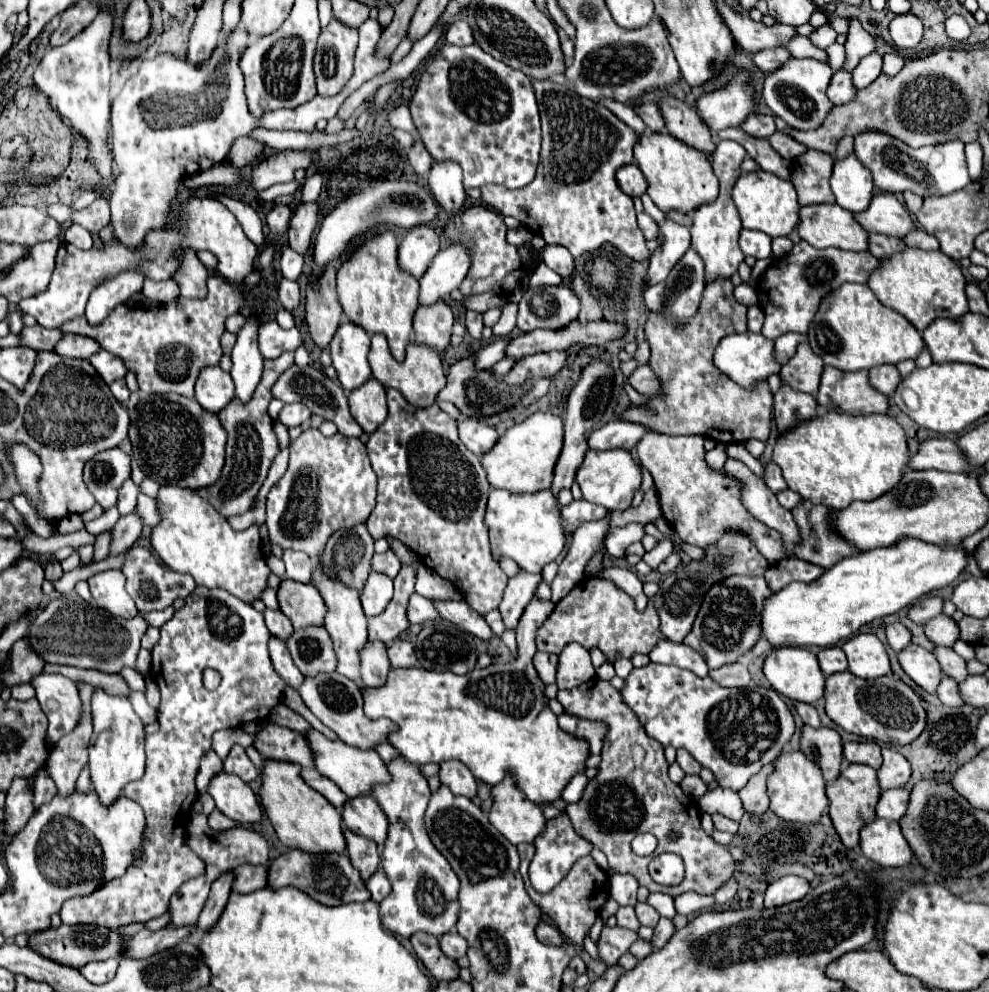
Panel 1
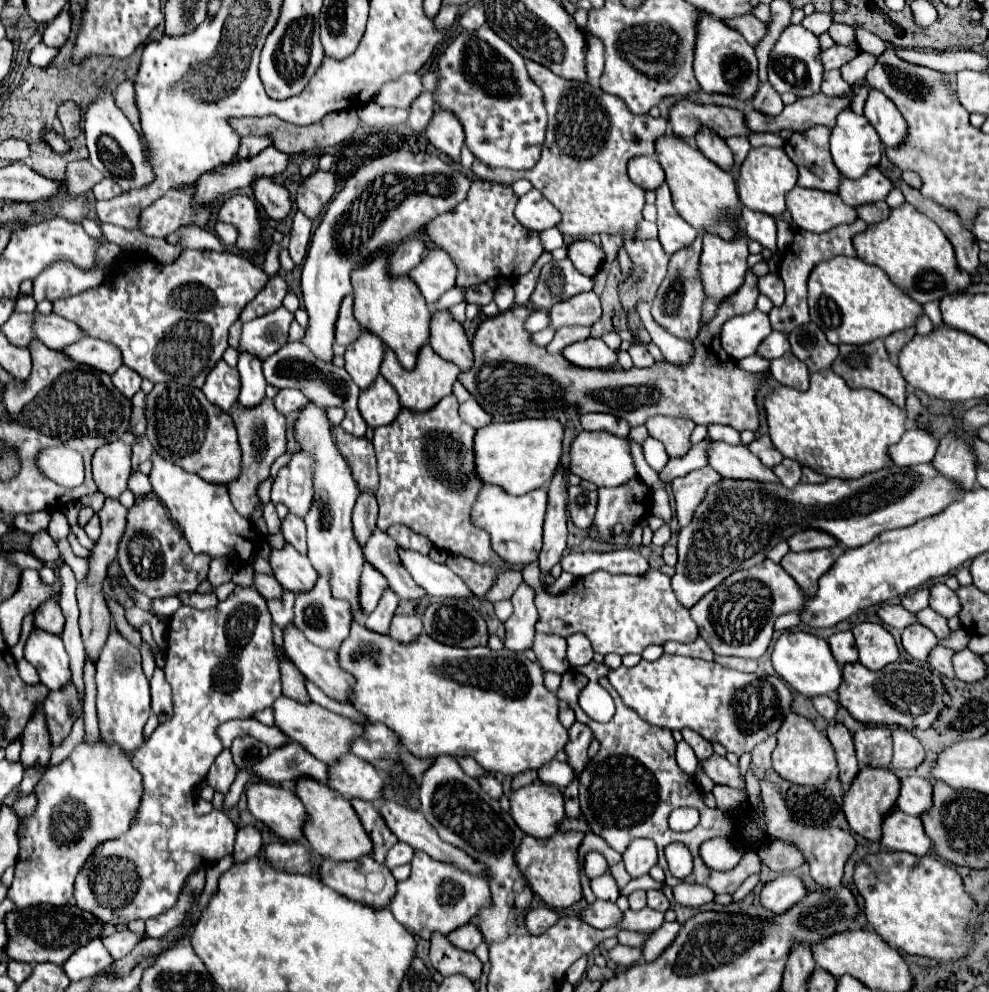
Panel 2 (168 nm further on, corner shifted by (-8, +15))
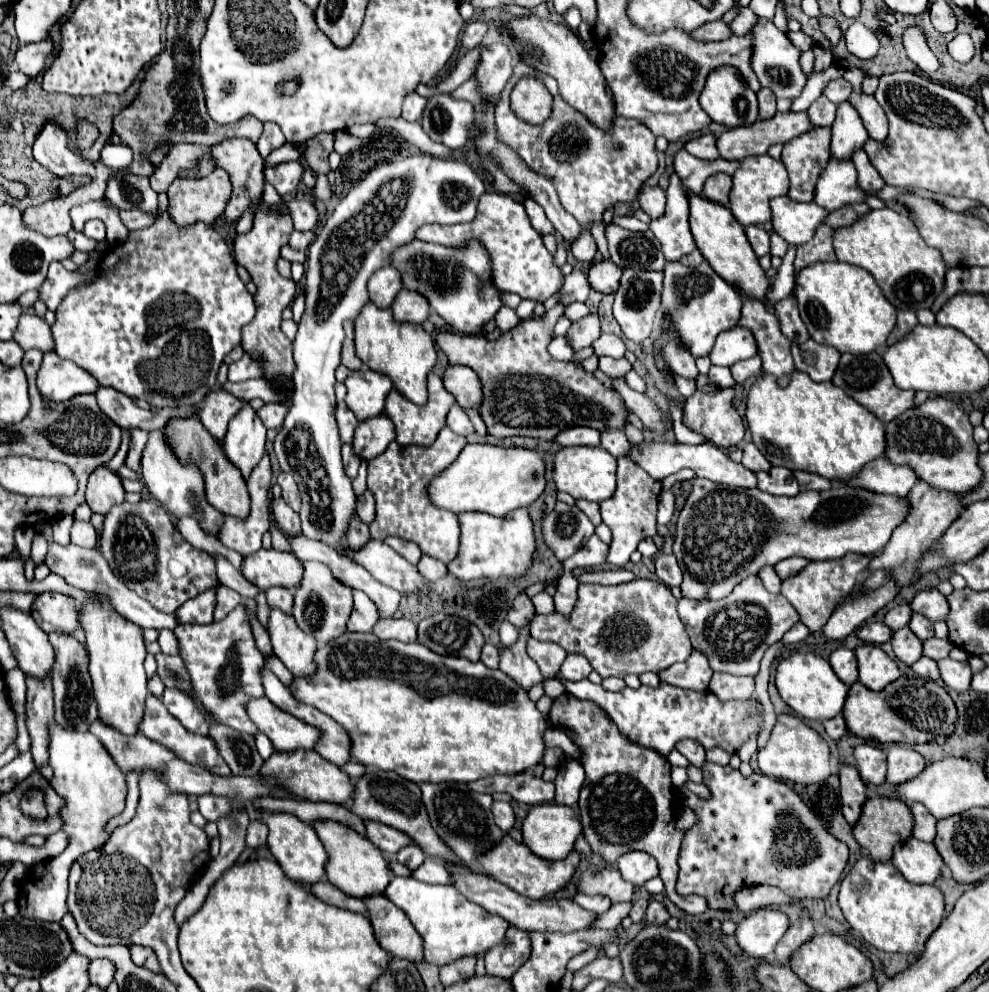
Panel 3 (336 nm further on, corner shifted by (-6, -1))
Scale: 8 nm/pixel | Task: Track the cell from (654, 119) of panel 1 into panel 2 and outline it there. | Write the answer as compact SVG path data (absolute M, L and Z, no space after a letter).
M688 100L676 102L670 110L670 128L676 136L694 138L700 128L708 128L718 136L730 138L750 134L744 124L744 114L728 106L704 106Z

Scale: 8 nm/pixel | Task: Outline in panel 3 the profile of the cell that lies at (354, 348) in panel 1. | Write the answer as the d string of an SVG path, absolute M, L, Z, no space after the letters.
M370 368L354 370L346 378L346 404L358 420L368 420L384 410L386 394L392 390L392 380Z

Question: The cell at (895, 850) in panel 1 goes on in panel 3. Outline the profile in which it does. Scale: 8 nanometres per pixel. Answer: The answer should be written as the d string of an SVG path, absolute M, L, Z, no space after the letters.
M914 836L894 846L890 862L904 874L908 882L914 884L934 884L942 868L942 860L934 844L916 840Z

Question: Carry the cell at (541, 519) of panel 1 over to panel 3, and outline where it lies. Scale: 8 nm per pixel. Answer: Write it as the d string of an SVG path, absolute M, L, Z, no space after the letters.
M518 508L502 518L484 514L484 512L462 512L460 514L460 554L452 564L448 564L448 572L460 580L474 578L520 578L524 576L534 562L536 538L534 524L528 508Z

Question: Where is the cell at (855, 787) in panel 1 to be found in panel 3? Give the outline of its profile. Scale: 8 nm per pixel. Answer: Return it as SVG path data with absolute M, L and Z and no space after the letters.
M876 796L876 798L868 798L864 802L862 814L852 828L852 834L854 834L856 842L870 852L872 860L888 862L892 858L894 844L908 840L912 836L910 830L912 830L912 814L910 814L908 804L900 802L900 800L886 798L886 796Z

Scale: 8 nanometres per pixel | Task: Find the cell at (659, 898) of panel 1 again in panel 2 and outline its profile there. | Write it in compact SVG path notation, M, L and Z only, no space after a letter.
M646 874L642 877L632 879L622 890L620 890L620 894L624 896L629 896L635 890L645 890L648 891L650 889L660 890L663 887L664 883L659 883L653 880L649 874Z

